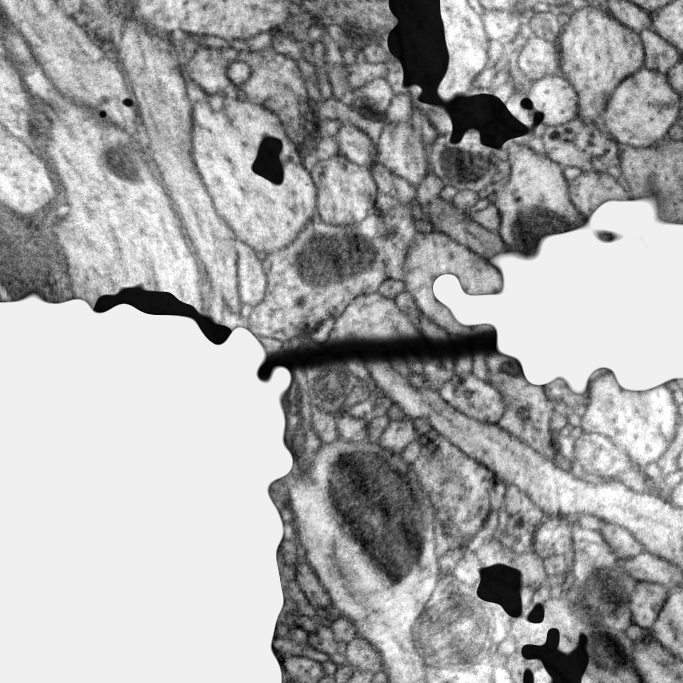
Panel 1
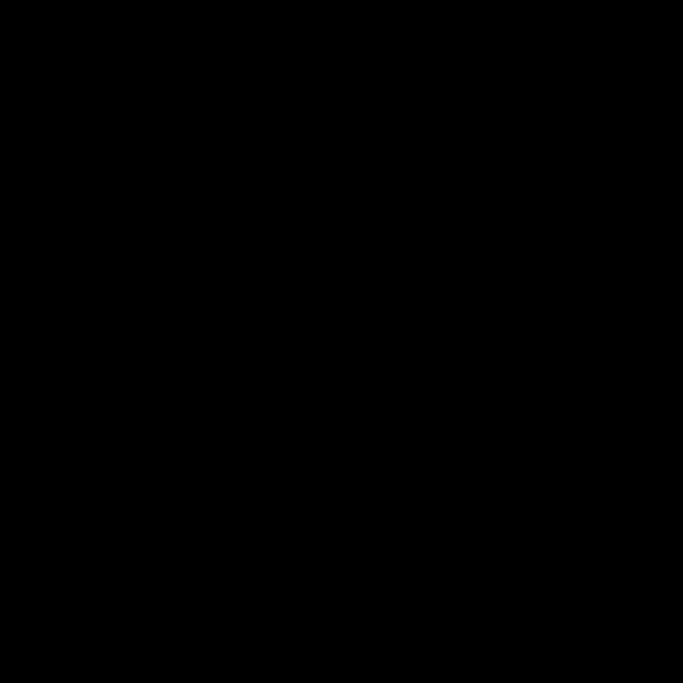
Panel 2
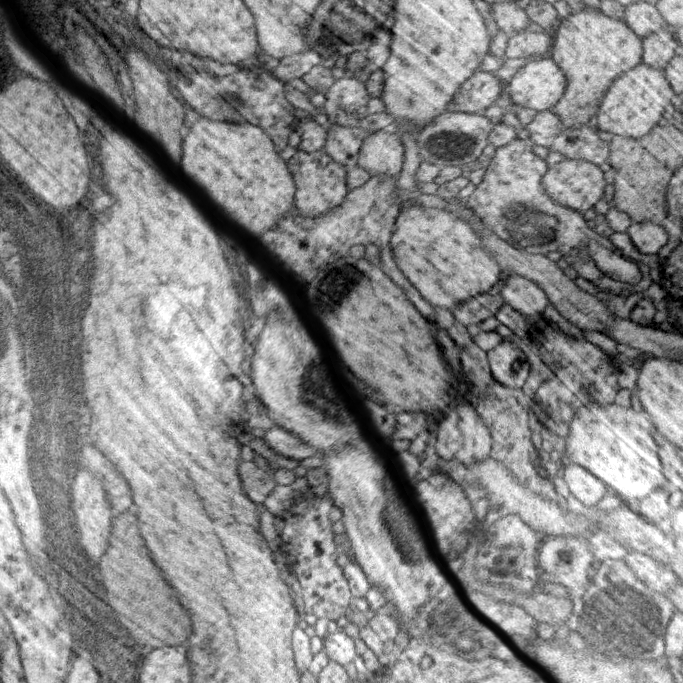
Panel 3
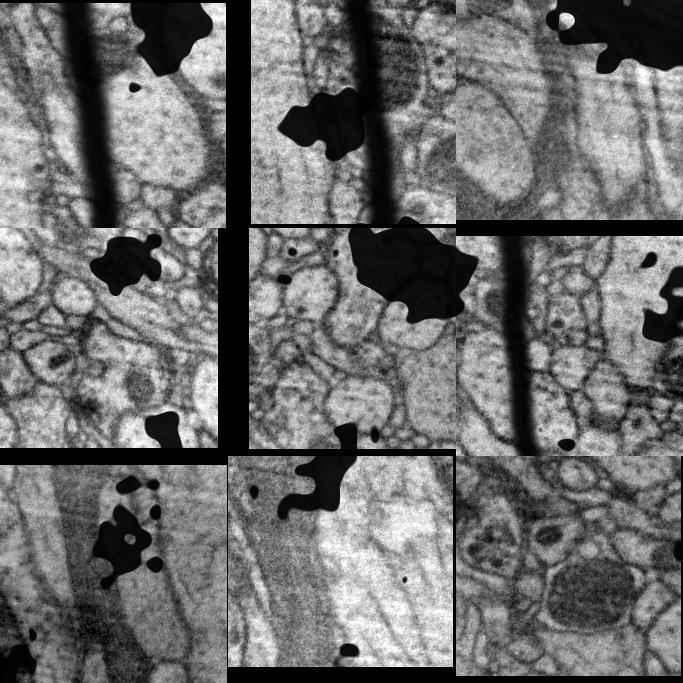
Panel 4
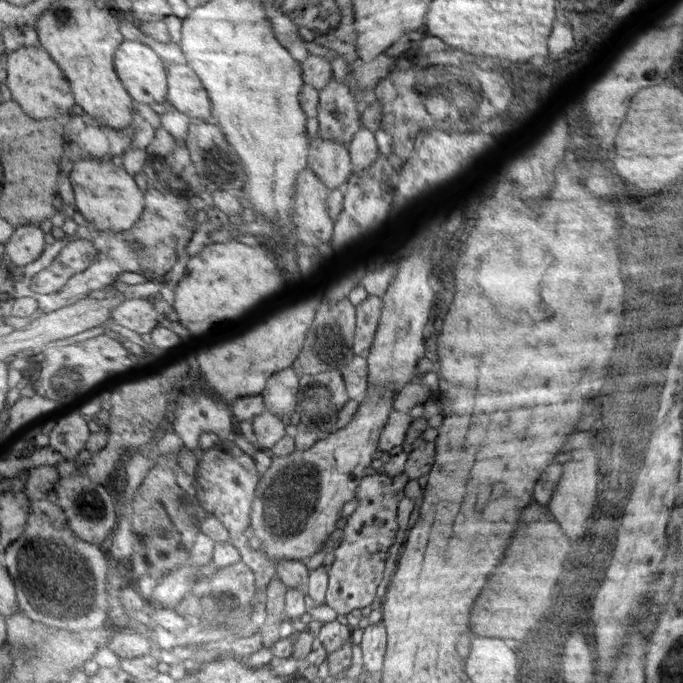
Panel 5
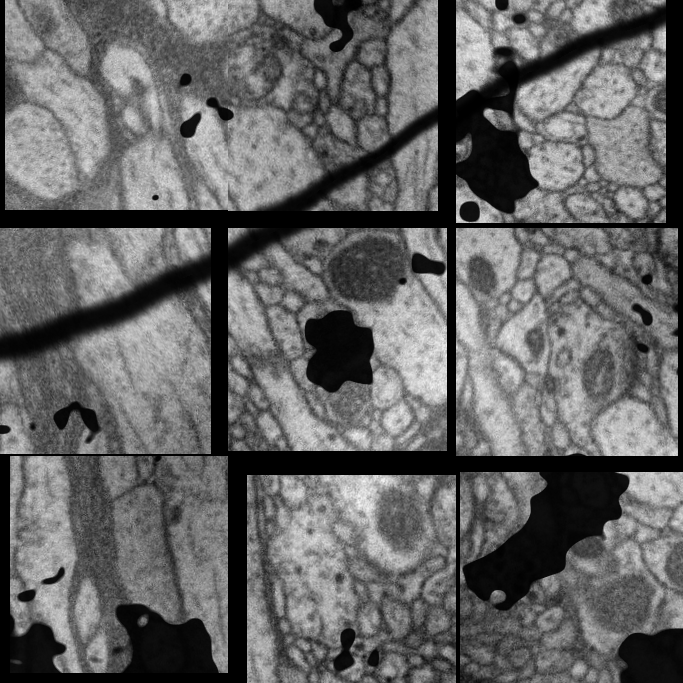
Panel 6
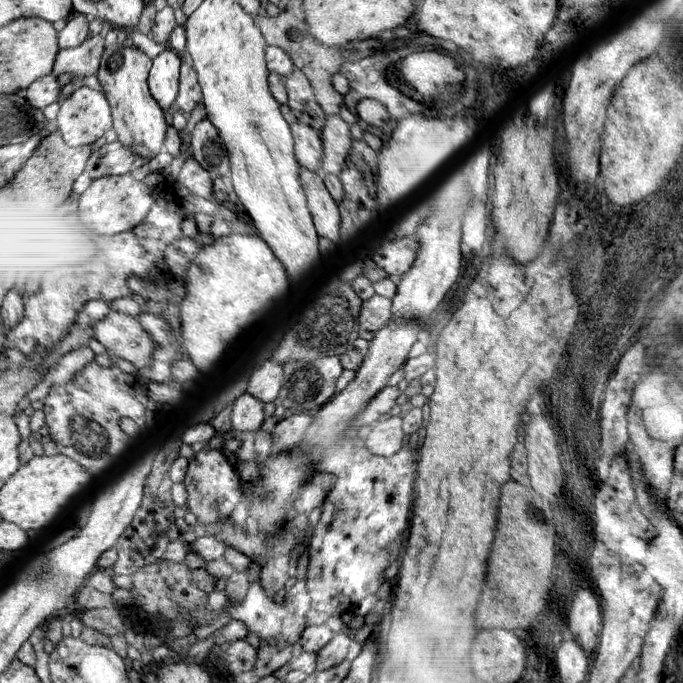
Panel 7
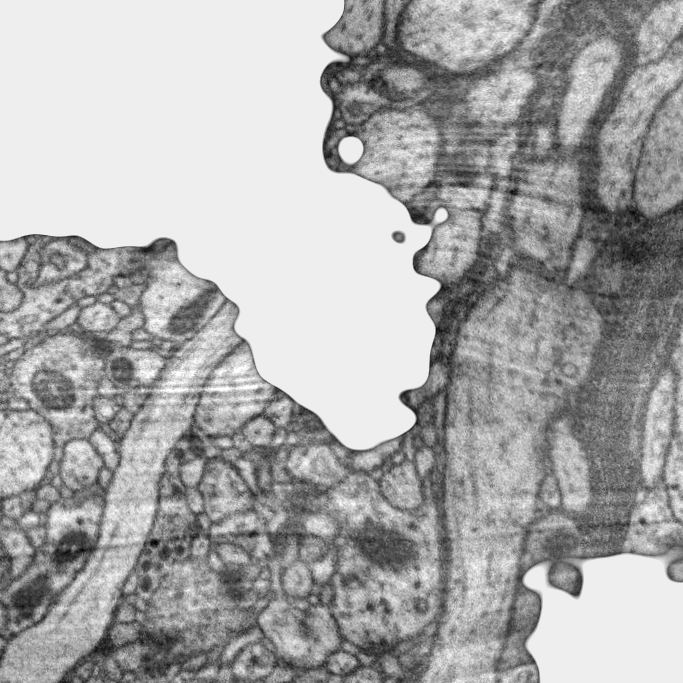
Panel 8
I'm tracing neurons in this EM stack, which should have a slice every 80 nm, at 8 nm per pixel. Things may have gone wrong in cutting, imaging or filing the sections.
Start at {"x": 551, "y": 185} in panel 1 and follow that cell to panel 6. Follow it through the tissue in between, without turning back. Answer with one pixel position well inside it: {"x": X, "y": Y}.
{"x": 530, "y": 204}

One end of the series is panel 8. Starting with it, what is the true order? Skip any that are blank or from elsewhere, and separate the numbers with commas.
8, 7, 6, 5, 4, 3, 1

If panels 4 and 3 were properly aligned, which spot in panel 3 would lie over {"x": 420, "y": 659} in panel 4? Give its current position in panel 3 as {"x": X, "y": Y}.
{"x": 167, "y": 448}

